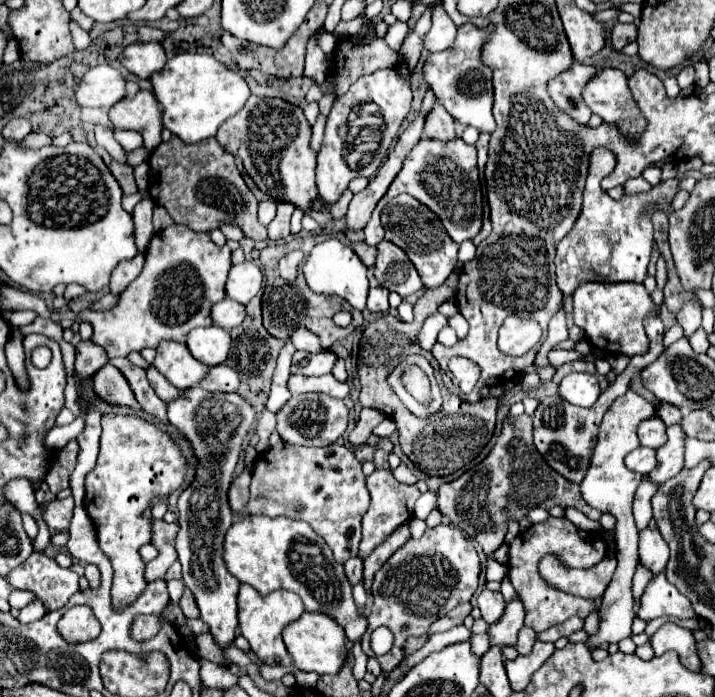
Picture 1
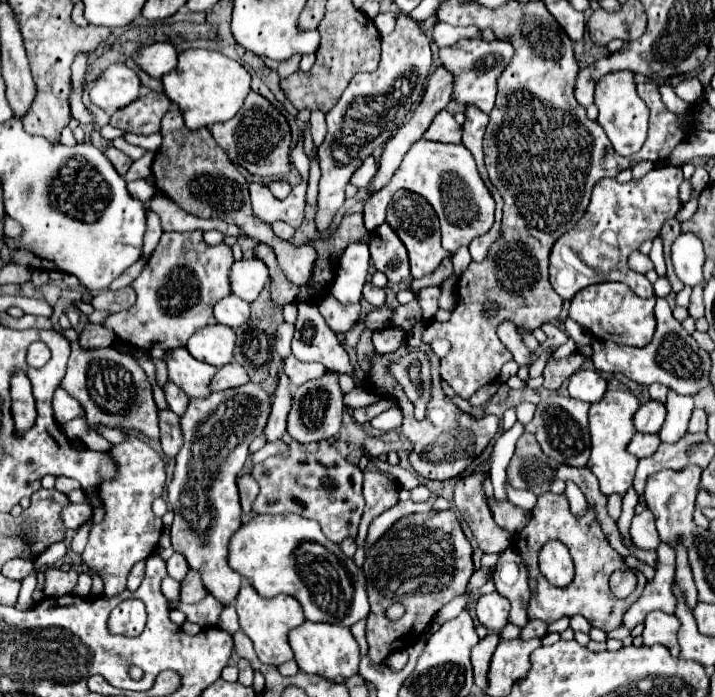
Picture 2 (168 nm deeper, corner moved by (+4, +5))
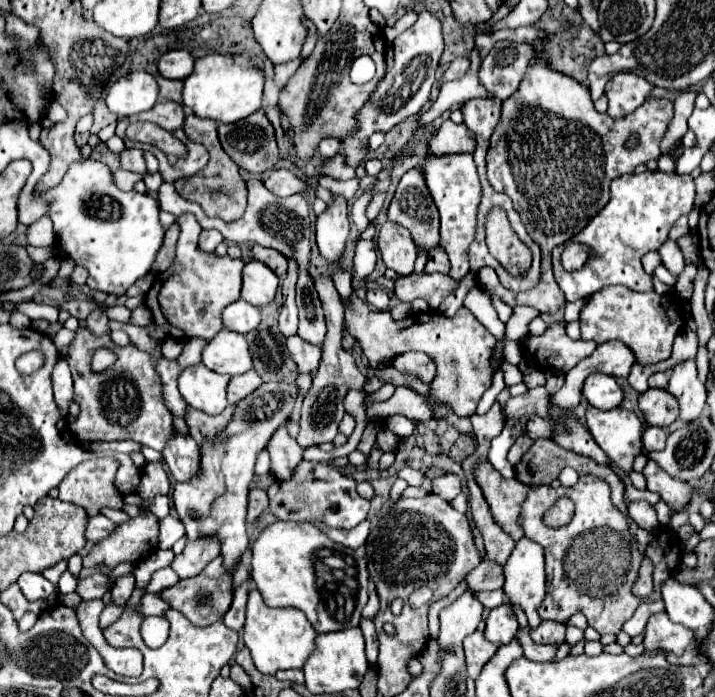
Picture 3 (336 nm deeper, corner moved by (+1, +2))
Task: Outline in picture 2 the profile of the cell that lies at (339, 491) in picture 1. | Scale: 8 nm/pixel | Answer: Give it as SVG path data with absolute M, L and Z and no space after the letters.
M299 441L289 443L287 455L275 455L255 465L251 471L261 491L253 501L253 513L297 513L319 521L321 531L333 543L343 543L357 535L363 515L361 481L363 471L345 459L329 441L321 441L317 451L307 451Z

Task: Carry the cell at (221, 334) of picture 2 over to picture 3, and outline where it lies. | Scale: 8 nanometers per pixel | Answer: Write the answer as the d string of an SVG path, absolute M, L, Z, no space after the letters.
M220 330L208 342L208 346L202 352L202 362L214 372L230 376L252 370L252 356L246 338L230 330Z

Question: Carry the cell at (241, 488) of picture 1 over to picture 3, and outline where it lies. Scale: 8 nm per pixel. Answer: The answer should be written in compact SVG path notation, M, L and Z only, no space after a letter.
M252 488L250 490L250 498L248 498L248 524L254 524L256 518L268 510L268 496L264 490L260 488Z

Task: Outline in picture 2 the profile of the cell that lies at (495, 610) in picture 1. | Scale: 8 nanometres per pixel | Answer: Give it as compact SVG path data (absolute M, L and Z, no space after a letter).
M499 593L481 595L479 601L477 601L477 605L475 605L475 609L477 609L477 619L487 629L501 631L501 627L507 623L509 601L505 597L501 597Z

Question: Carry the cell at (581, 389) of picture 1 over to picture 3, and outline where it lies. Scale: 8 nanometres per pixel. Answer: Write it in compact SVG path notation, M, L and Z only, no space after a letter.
M590 374L584 382L584 398L600 410L614 410L622 404L624 390L614 376Z

